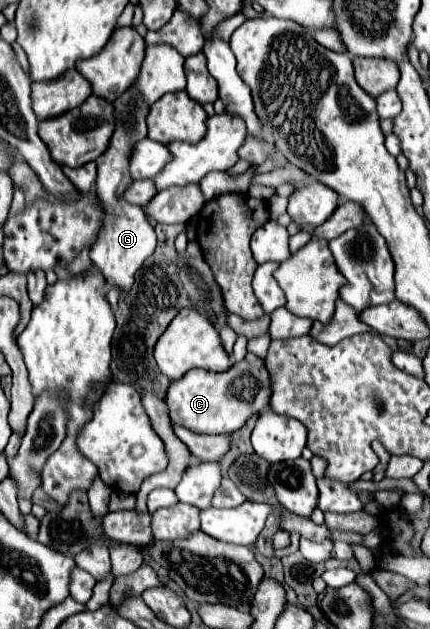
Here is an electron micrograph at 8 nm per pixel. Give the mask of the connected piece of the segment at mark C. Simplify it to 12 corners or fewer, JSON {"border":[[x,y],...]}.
{"border":[[247,354],[227,372],[169,384],[173,424],[229,434],[269,404],[271,380]]}

